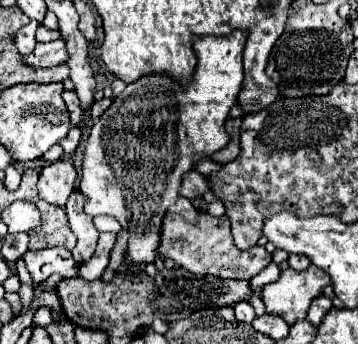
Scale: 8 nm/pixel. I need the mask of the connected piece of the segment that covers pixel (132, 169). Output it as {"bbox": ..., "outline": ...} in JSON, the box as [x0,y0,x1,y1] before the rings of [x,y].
{"bbox":[79,31,245,267],"outline":[[[235,31],[225,37],[195,39],[193,47],[197,53],[197,69],[187,89],[181,89],[181,85],[167,75],[145,75],[125,87],[125,91],[111,103],[111,107],[99,117],[89,133],[83,155],[83,175],[79,181],[81,193],[87,195],[85,213],[91,217],[109,215],[119,223],[127,223],[131,237],[125,259],[137,267],[155,261],[161,219],[165,217],[169,205],[179,199],[181,177],[193,169],[193,161],[209,157],[229,143],[225,119],[229,109],[237,103],[237,95],[243,83],[245,39],[245,31]]]}

